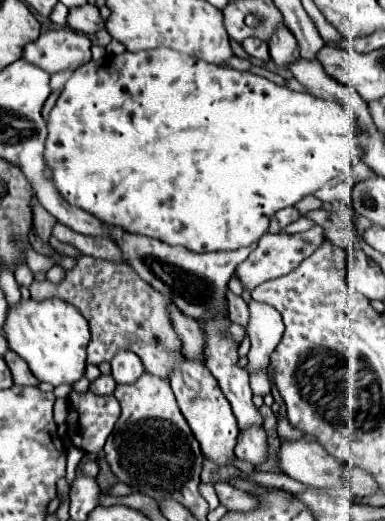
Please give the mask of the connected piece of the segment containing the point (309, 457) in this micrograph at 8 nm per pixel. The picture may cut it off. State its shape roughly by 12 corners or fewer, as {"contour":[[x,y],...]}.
{"contour":[[282,442],[278,468],[306,486],[342,484],[318,442]]}

